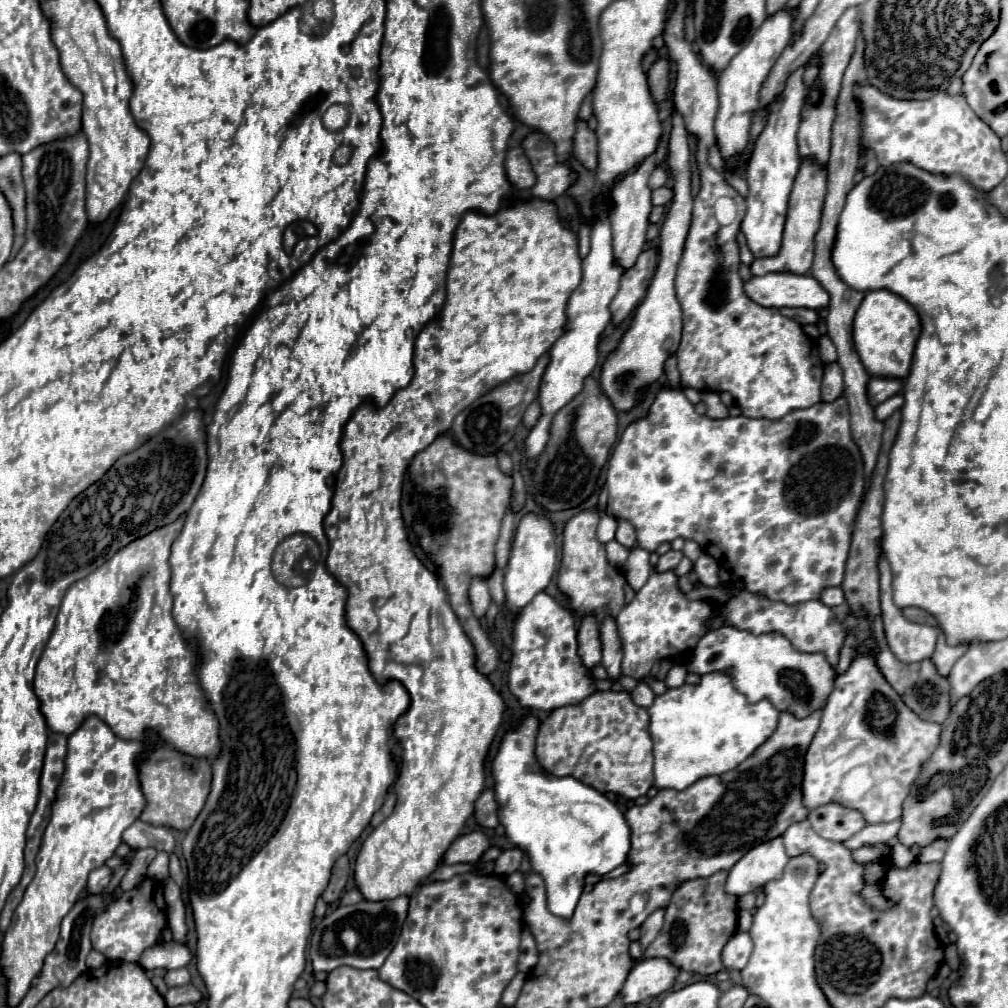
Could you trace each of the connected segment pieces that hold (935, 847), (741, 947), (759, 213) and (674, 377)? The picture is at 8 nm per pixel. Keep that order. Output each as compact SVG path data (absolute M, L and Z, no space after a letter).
M937 839L933 845L931 845L931 853L921 853L919 857L917 857L917 861L919 863L939 863L941 859L943 859L943 855L945 855L945 845L947 841L945 839Z
M735 933L729 943L723 947L723 953L721 953L721 961L723 961L723 967L729 969L729 971L741 971L749 957L751 957L751 951L753 951L753 941L749 937L749 933Z
M797 69L789 75L785 91L781 97L769 107L769 119L763 133L757 139L753 157L747 163L745 179L749 185L747 213L741 223L741 231L747 237L747 245L755 257L771 257L781 247L781 235L785 225L787 201L793 187L793 179L799 171L801 159L797 153L797 129L801 121L801 109L805 99L805 85L803 85L803 69Z
M671 355L671 357L667 359L667 363L665 363L665 375L667 375L667 379L669 379L669 383L671 383L673 389L681 389L681 385L679 385L679 371L677 371L677 359L675 359L675 355Z

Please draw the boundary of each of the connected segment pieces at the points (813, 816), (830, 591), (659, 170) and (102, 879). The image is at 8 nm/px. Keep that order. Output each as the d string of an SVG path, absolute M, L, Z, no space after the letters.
M827 803L811 809L809 823L821 837L831 841L845 841L867 825L859 811L839 803Z
M827 587L827 589L823 589L821 601L823 601L827 607L837 607L837 605L841 605L841 603L845 601L841 587Z
M655 167L653 173L651 173L651 177L649 177L649 187L651 187L651 189L663 187L663 185L667 183L667 177L669 177L669 173L667 173L663 167Z
M99 867L89 875L89 883L87 883L87 891L105 891L109 887L109 881L113 877L113 869L109 867Z

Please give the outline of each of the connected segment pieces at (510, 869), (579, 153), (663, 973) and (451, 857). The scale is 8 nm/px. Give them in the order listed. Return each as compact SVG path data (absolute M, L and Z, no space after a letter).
M507 849L499 855L499 859L495 861L495 875L499 877L507 877L515 871L519 871L523 861L523 853L519 849Z
M577 119L577 131L573 137L573 157L577 157L587 169L597 167L597 137L587 127L587 121Z
M643 959L641 963L635 963L621 989L623 1005L641 1003L671 989L677 973L679 969L667 959Z
M473 831L463 837L457 837L447 853L443 855L443 863L455 865L455 863L477 863L483 855L483 851L489 847L487 835L483 831Z

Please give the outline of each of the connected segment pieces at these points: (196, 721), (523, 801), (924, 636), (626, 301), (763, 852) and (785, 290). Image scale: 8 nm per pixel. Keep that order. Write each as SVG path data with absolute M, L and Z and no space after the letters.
M179 517L175 523L133 541L109 563L67 589L57 613L55 629L35 671L35 693L51 731L71 735L85 717L97 715L123 739L145 739L147 727L157 731L167 745L181 753L207 757L209 761L219 755L219 721L197 683L195 647L183 639L183 633L171 615L169 551L171 543L181 533L183 521L185 517Z
M527 715L523 719L511 719L511 727L501 739L499 751L491 761L491 775L495 779L493 791L499 805L497 817L499 823L505 827L509 841L523 849L523 853L527 853L531 869L543 877L547 889L547 909L553 915L569 921L583 893L585 877L589 873L603 877L627 861L627 855L631 851L631 829L625 815L591 785L583 785L573 777L549 775L539 767L539 763L535 761L537 731L539 719L535 715Z
M881 557L881 561L879 561L879 571L881 571L881 621L883 621L885 641L891 649L891 653L895 653L895 657L901 663L917 663L921 659L929 659L935 651L939 629L931 627L931 625L919 625L919 623L907 621L901 615L901 609L893 603L893 575L891 575L891 569L885 561L885 557Z
M647 247L639 253L635 265L627 269L621 277L621 287L619 293L615 295L611 303L611 313L613 313L613 323L621 323L645 297L647 287L651 283L651 277L657 269L657 247Z
M771 839L757 847L753 847L747 855L743 855L733 869L727 875L725 889L733 897L743 897L745 893L751 893L765 883L779 879L783 875L783 869L787 865L789 857L785 853L783 839Z
M767 273L743 281L745 295L761 307L807 307L823 309L829 305L827 291L811 275Z

